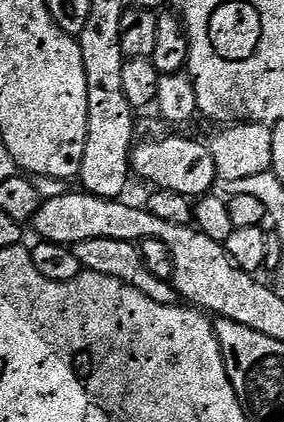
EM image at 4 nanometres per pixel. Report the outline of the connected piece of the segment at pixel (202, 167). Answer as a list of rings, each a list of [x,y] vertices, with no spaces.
[[[166,136],[163,140],[150,140],[147,144],[135,143],[130,154],[130,167],[133,175],[138,176],[148,183],[154,184],[155,189],[163,188],[172,190],[176,194],[184,194],[191,198],[201,198],[209,196],[215,191],[214,184],[219,183],[218,170],[216,168],[216,158],[212,158],[212,150],[198,140],[189,140],[186,136]]]

